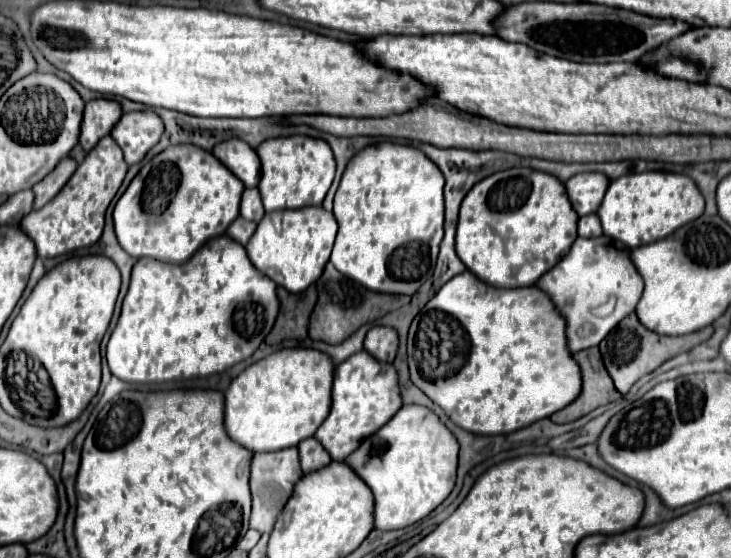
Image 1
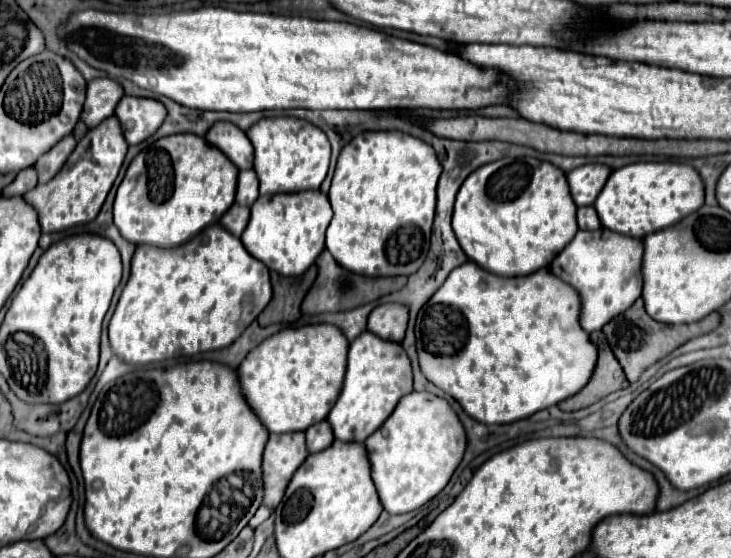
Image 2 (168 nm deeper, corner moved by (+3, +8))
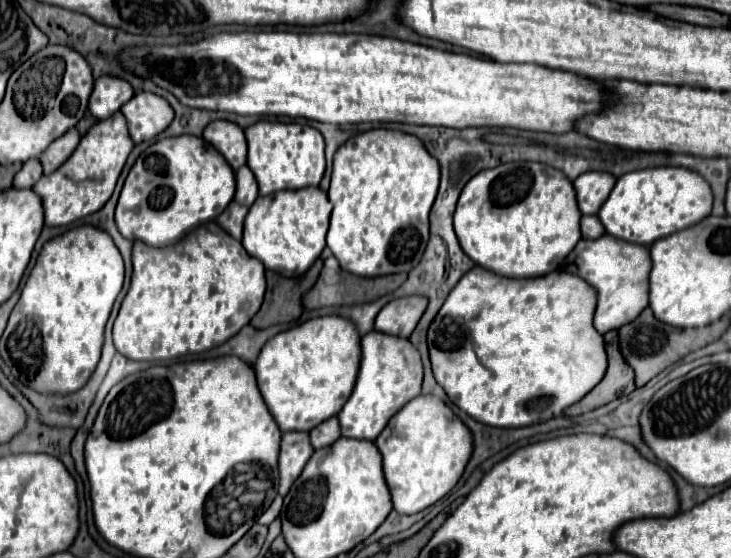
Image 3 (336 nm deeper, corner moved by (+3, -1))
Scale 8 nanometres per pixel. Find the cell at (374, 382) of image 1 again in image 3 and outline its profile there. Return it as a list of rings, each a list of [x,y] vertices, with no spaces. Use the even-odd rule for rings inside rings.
[[[371,330],[369,334],[363,336],[361,348],[363,356],[355,390],[341,408],[341,412],[337,414],[337,418],[343,436],[375,440],[387,426],[389,418],[397,414],[401,406],[405,406],[409,400],[421,394],[423,362],[419,350],[409,342],[409,338],[391,336],[377,330]]]

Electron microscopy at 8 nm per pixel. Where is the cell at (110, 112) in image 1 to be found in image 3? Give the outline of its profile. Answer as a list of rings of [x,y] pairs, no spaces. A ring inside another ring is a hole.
[[[101,76],[95,80],[93,94],[89,98],[89,110],[97,120],[113,116],[125,102],[133,98],[133,88],[127,80],[115,76]]]

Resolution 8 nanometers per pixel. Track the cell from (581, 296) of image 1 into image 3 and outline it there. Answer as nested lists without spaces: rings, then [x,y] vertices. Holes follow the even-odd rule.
[[[609,234],[597,240],[579,240],[573,252],[565,258],[563,268],[581,276],[593,288],[597,288],[599,302],[595,312],[595,328],[601,334],[621,328],[623,324],[629,324],[649,304],[649,272],[651,272],[649,246],[623,242]]]

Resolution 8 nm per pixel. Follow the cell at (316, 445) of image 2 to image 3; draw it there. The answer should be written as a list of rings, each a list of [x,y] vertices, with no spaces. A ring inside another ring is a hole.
[[[335,418],[333,420],[325,420],[323,424],[319,424],[319,426],[315,426],[311,430],[311,444],[313,444],[315,450],[319,450],[319,448],[325,448],[325,446],[333,444],[339,436],[341,436],[339,420],[335,420]]]

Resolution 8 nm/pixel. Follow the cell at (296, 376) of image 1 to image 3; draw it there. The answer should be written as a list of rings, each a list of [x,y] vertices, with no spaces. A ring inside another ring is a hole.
[[[319,316],[273,336],[255,362],[261,396],[281,432],[309,432],[335,416],[351,396],[359,372],[359,332],[343,316]]]

